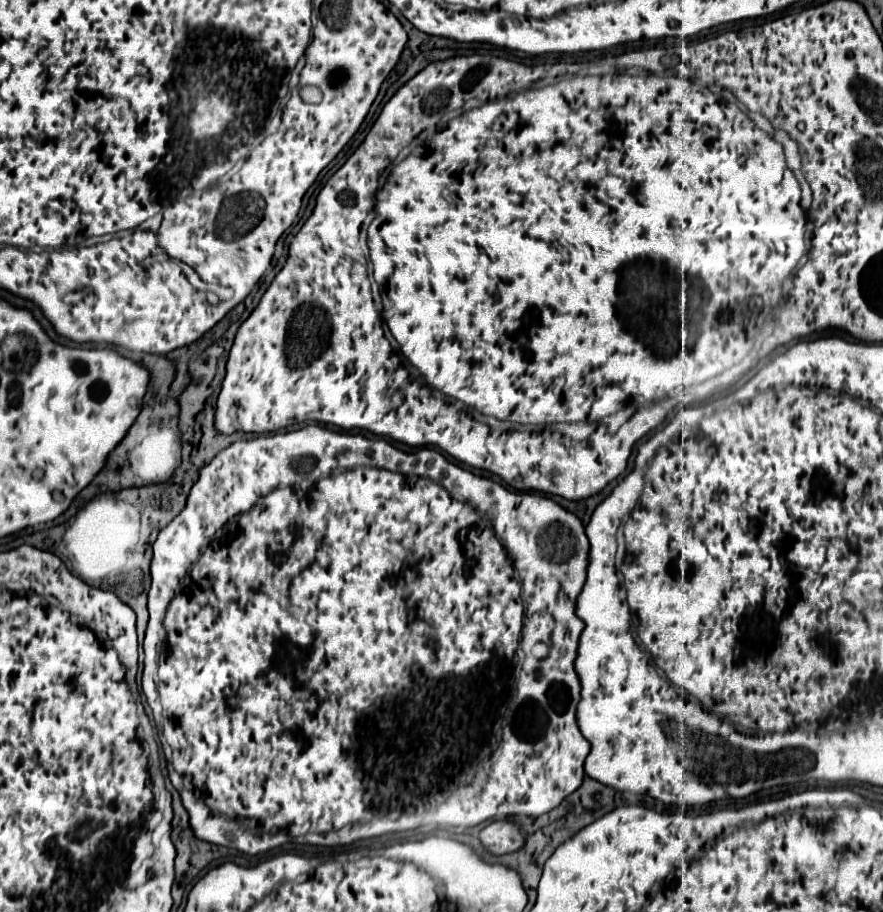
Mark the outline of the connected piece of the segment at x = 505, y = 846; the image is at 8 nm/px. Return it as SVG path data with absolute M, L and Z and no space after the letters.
M494 821L494 823L486 825L478 833L478 839L480 839L482 847L492 855L512 853L524 845L524 837L520 833L520 827L510 821Z

